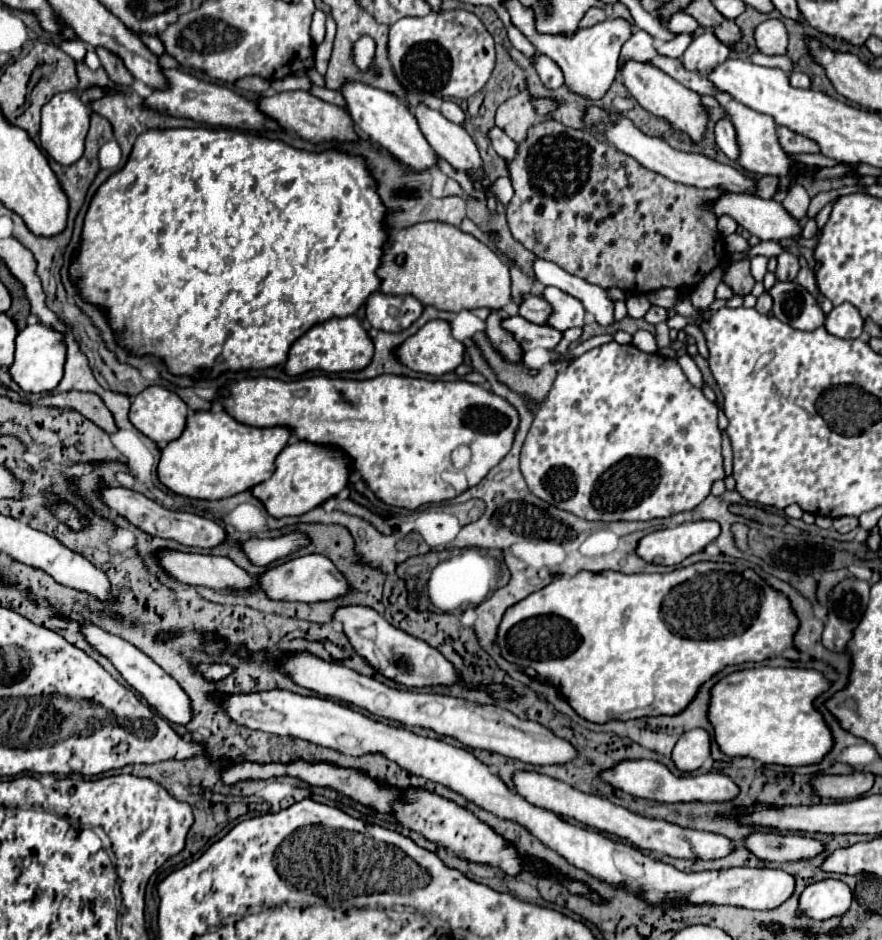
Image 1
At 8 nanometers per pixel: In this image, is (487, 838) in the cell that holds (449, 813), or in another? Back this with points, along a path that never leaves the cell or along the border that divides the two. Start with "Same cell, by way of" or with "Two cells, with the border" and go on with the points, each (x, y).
Same cell, by way of (471, 824)

